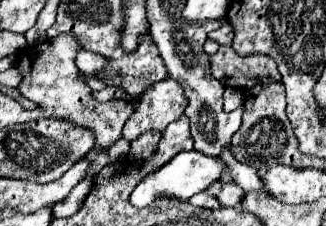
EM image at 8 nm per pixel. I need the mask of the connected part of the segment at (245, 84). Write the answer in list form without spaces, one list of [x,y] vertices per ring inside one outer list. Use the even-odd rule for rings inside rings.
[[[221,46],[209,56],[211,74],[227,88],[249,90],[257,82],[281,82],[277,64],[269,56],[245,56],[241,58],[231,46]]]

